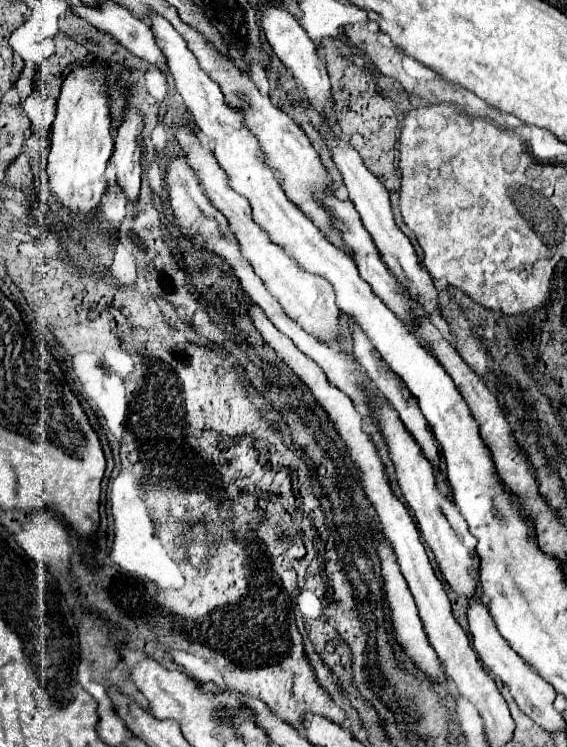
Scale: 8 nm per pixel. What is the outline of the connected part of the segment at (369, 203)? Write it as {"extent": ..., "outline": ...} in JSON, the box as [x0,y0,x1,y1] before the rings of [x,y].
{"extent":[314,117,440,317],"outline":[[[314,117],[314,123],[316,123],[318,131],[326,137],[326,141],[330,145],[334,163],[336,163],[338,171],[342,173],[344,185],[346,185],[346,189],[350,193],[350,201],[354,203],[356,211],[360,213],[360,219],[362,219],[366,231],[370,233],[376,249],[380,251],[380,257],[384,259],[384,265],[392,271],[392,275],[396,277],[396,281],[400,285],[404,285],[404,289],[408,289],[408,293],[424,307],[424,311],[426,311],[428,317],[434,317],[434,315],[440,317],[438,289],[434,287],[434,281],[432,281],[430,273],[420,265],[420,261],[416,257],[416,251],[414,251],[410,239],[396,227],[394,215],[392,215],[392,207],[390,207],[390,199],[388,199],[388,193],[386,193],[384,185],[380,183],[380,179],[376,179],[364,167],[364,163],[360,163],[360,155],[356,155],[356,149],[350,147],[350,143],[342,139],[342,131],[340,131],[340,127],[336,123],[322,121],[322,119],[316,119],[316,117]]]}

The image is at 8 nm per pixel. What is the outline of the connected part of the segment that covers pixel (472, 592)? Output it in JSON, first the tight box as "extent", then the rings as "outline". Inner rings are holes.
{"extent":[366,391,478,599],"outline":[[[368,391],[366,399],[370,401],[370,413],[374,417],[374,423],[388,447],[388,455],[394,463],[396,469],[396,479],[398,485],[402,489],[402,495],[408,503],[408,507],[414,511],[418,529],[422,539],[428,543],[428,547],[432,549],[438,569],[442,573],[442,577],[446,579],[446,583],[450,585],[450,589],[460,595],[470,599],[478,597],[478,553],[476,553],[476,537],[470,535],[468,531],[468,523],[466,519],[460,515],[460,511],[456,509],[454,503],[450,503],[438,489],[436,489],[436,477],[434,477],[434,467],[432,463],[424,457],[420,445],[414,441],[414,437],[410,435],[410,431],[404,427],[404,423],[400,421],[400,417],[396,415],[396,411],[388,405],[388,401],[376,393],[376,391]]]}

